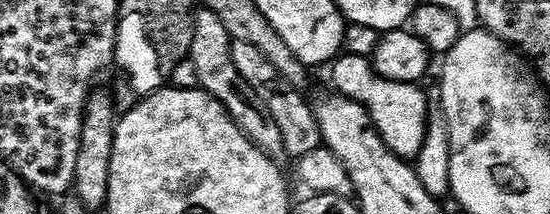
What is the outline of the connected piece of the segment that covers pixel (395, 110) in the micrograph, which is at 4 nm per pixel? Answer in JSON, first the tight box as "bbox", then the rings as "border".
{"bbox":[330,52,427,159],"border":[[[342,52],[330,62],[330,88],[342,97],[359,102],[369,113],[373,127],[384,145],[402,159],[414,158],[427,135],[427,101],[416,82],[403,82],[379,76],[370,60],[359,55]]]}

